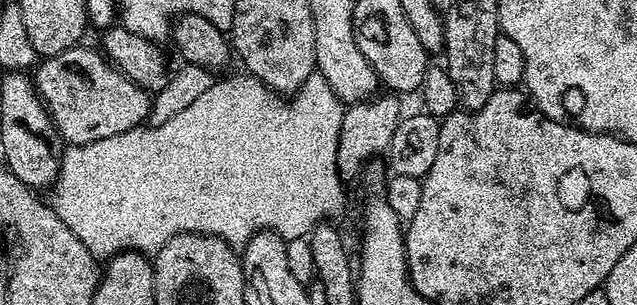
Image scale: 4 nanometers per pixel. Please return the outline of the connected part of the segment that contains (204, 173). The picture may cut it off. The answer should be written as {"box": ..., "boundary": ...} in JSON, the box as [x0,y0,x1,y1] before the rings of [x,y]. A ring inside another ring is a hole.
{"box":[50,73,346,257],"boundary":[[[249,73],[232,75],[229,79],[217,78],[210,85],[206,93],[195,98],[182,113],[176,117],[156,126],[141,125],[126,133],[118,133],[118,137],[106,137],[102,141],[90,141],[86,145],[68,145],[64,148],[64,154],[60,156],[60,171],[56,175],[56,182],[50,188],[50,206],[56,215],[69,227],[90,249],[90,253],[97,257],[111,257],[122,251],[139,251],[141,255],[155,256],[156,252],[170,241],[170,237],[181,233],[194,233],[195,235],[219,235],[232,247],[240,249],[250,241],[250,237],[257,231],[273,231],[283,239],[303,239],[312,233],[312,229],[325,221],[331,220],[331,215],[336,215],[344,207],[345,180],[340,177],[338,169],[338,137],[342,129],[342,121],[346,110],[345,104],[326,85],[326,77],[319,73],[313,73],[301,85],[299,91],[287,99],[281,97],[263,81],[258,80]]]}

